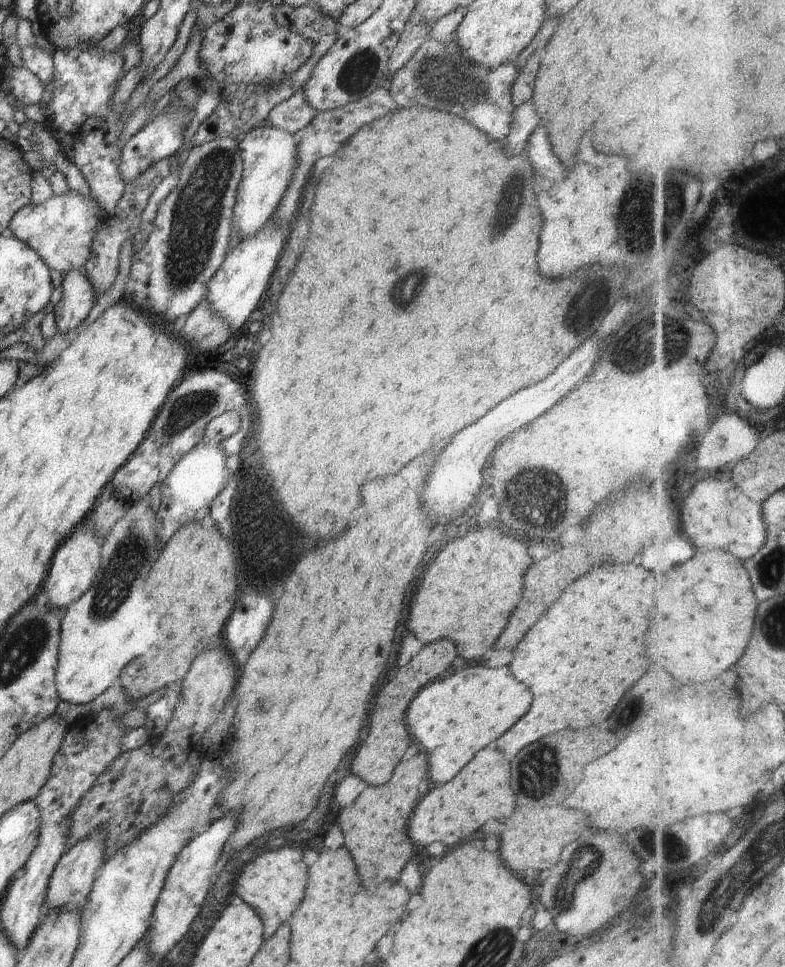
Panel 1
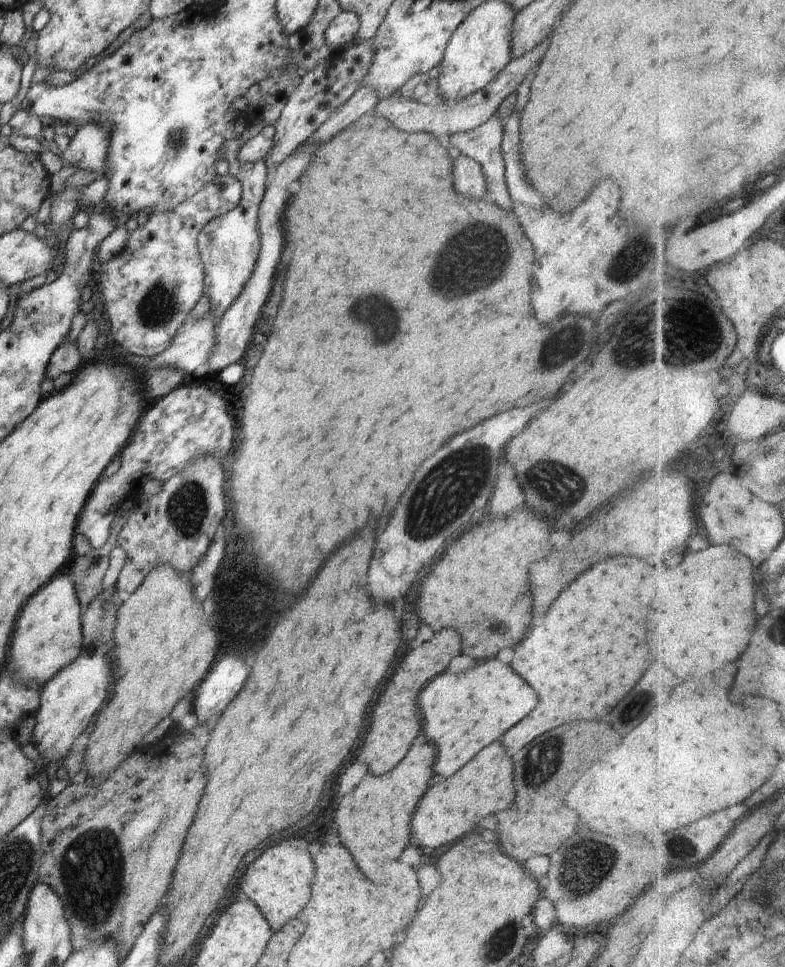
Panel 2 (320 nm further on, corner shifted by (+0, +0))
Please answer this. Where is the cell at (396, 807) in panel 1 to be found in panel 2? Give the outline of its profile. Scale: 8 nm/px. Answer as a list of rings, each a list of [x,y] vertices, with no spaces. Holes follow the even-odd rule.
[[[431,742],[413,744],[400,764],[383,775],[368,772],[362,782],[340,800],[340,806],[334,814],[340,828],[340,840],[356,862],[364,862],[368,852],[368,856],[376,858],[380,864],[384,860],[392,862],[400,858],[400,852],[412,840],[411,822],[414,811],[436,774],[436,753]]]

